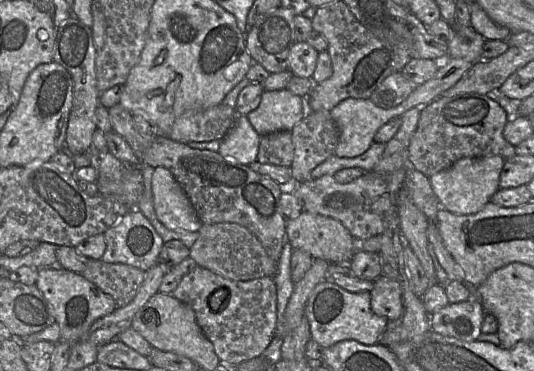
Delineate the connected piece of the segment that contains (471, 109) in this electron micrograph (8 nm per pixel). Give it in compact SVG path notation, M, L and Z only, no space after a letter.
M476 93L457 94L450 97L439 96L420 108L419 122L407 146L407 165L424 174L428 178L449 168L462 158L480 158L500 156L504 160L516 155L515 146L503 136L504 128L512 116L512 109L504 109L500 103L489 96Z

